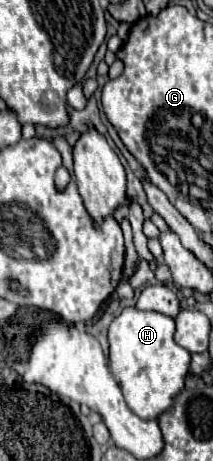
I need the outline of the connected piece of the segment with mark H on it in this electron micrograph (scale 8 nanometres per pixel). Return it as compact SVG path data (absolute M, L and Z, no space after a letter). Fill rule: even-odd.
M134 307L122 309L122 313L108 327L108 343L110 343L110 371L120 385L120 391L126 399L126 405L142 419L156 419L162 411L170 409L174 395L182 391L184 379L190 371L190 353L182 349L174 341L174 319L156 311L140 311Z

